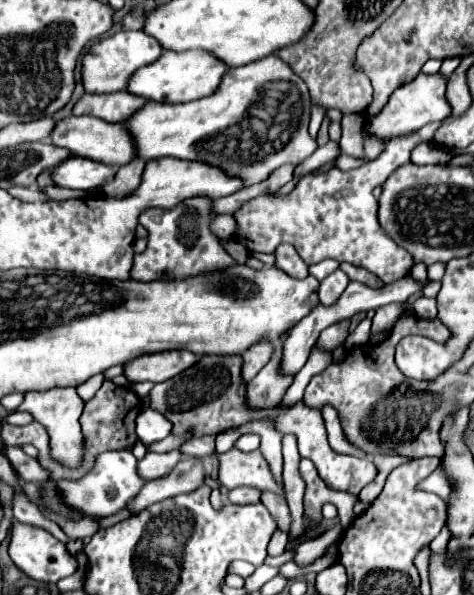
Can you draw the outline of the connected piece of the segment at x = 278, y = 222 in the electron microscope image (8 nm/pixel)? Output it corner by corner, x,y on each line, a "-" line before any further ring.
424,125
424,129
392,139
376,161
368,161
358,169
340,171
332,167
322,173
306,173
288,195
262,195
248,201
234,215
238,223
236,239
244,243
248,251
262,253
274,253
280,243
290,243
308,265
330,257
340,263
348,261
364,267
384,283
398,281
410,271
412,257
380,229
376,217
378,201
374,199
372,189
382,185
396,167
410,163
410,151
420,141
430,141
438,127
440,125

